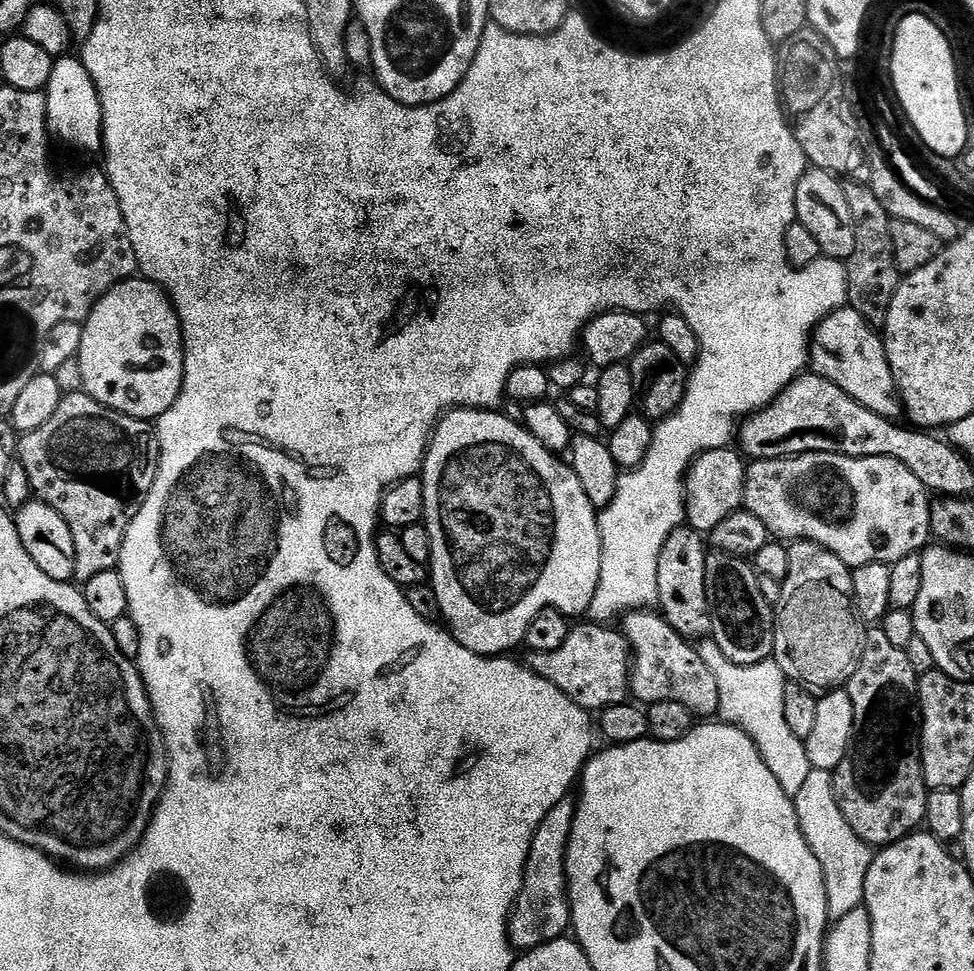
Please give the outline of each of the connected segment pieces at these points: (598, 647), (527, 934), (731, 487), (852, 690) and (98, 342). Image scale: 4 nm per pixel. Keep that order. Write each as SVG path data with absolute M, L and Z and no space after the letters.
M600 624L569 627L566 642L558 650L534 652L527 657L527 667L550 682L566 698L585 710L603 710L611 704L623 704L630 696L630 665L632 654L623 631L603 628Z
M565 798L558 802L558 806L554 806L546 818L542 818L534 834L534 842L530 842L522 886L518 890L512 913L508 916L508 941L512 943L513 949L537 948L546 942L561 939L569 931L572 906L568 899L568 875L564 859L575 813L575 799Z
M735 447L703 452L689 466L688 474L684 477L684 518L687 527L701 534L710 534L714 526L719 526L721 522L726 522L728 516L741 511L745 471L745 457Z
M883 627L867 629L862 650L862 662L849 678L846 691L854 706L854 743L848 756L831 773L833 796L850 828L862 842L871 846L893 844L911 836L924 824L929 788L924 781L920 757L920 717L918 715L918 674L910 666L905 649L893 646Z
M129 278L108 289L97 300L92 312L82 327L81 364L83 391L93 396L97 402L132 416L136 420L155 422L160 419L178 398L184 377L184 335L180 329L180 319L171 300L157 285L147 278Z

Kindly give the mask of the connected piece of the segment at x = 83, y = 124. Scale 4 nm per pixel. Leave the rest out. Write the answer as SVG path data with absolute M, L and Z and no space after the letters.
M65 54L53 63L46 89L46 114L48 131L53 137L61 136L70 147L77 148L80 152L101 151L104 143L104 119L100 95L83 59L76 57L75 60L72 54Z

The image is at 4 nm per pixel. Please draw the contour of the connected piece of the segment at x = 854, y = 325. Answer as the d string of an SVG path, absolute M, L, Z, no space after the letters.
M845 306L831 312L822 323L814 329L810 341L810 368L813 373L838 386L854 402L874 410L887 420L896 420L902 412L898 399L894 374L886 358L884 342L879 331L871 328L869 317L863 316L851 306Z

